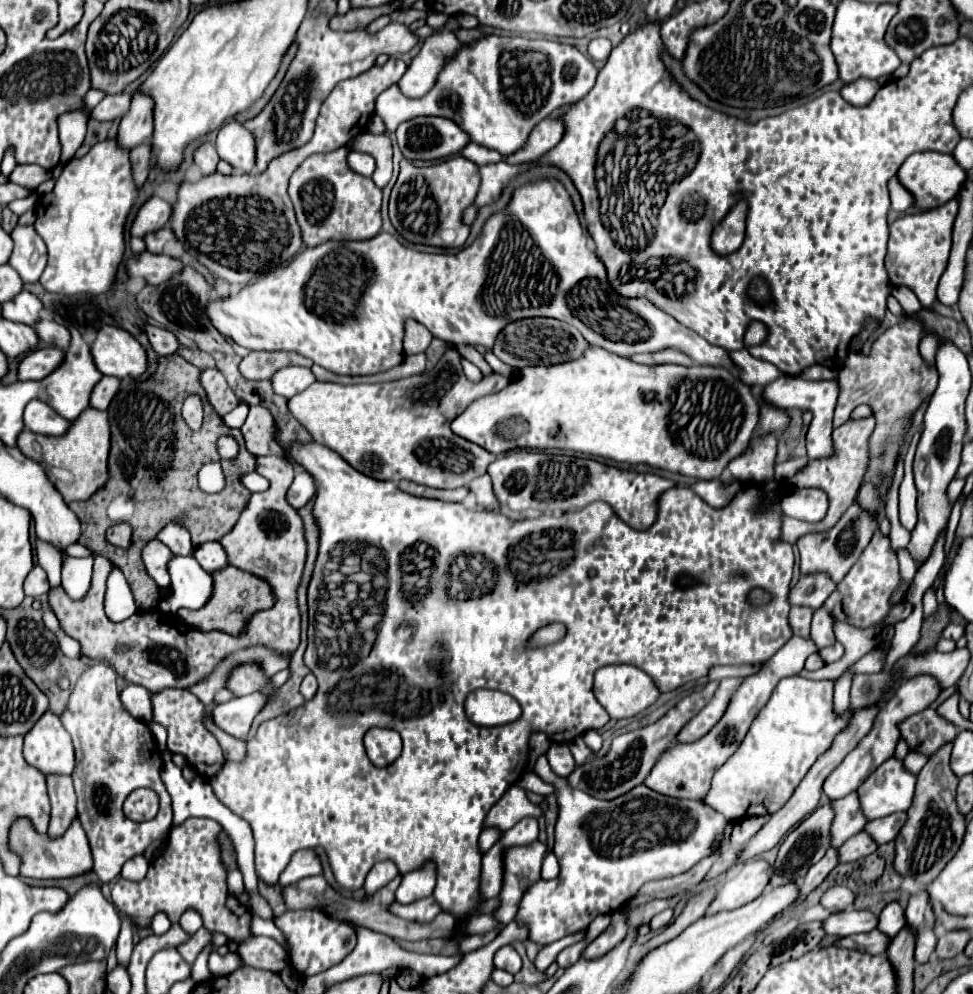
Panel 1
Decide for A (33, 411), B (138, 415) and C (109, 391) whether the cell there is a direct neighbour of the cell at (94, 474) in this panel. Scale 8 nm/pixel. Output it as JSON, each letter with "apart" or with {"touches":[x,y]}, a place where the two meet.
{"A":{"touches":[47,435]},"B":{"touches":[107,463]},"C":{"touches":[98,409]}}

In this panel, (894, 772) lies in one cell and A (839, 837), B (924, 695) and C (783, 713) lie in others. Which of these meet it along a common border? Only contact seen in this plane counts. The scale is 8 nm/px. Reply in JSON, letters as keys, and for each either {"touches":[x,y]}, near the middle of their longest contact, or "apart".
{"A":{"touches":[859,807]},"B":{"touches":[873,771]},"C":"apart"}

